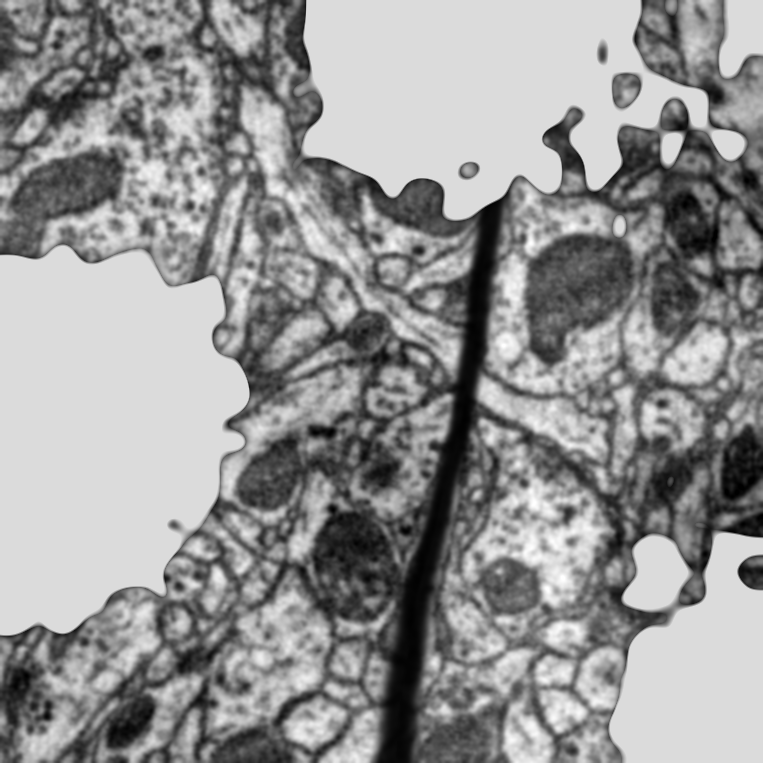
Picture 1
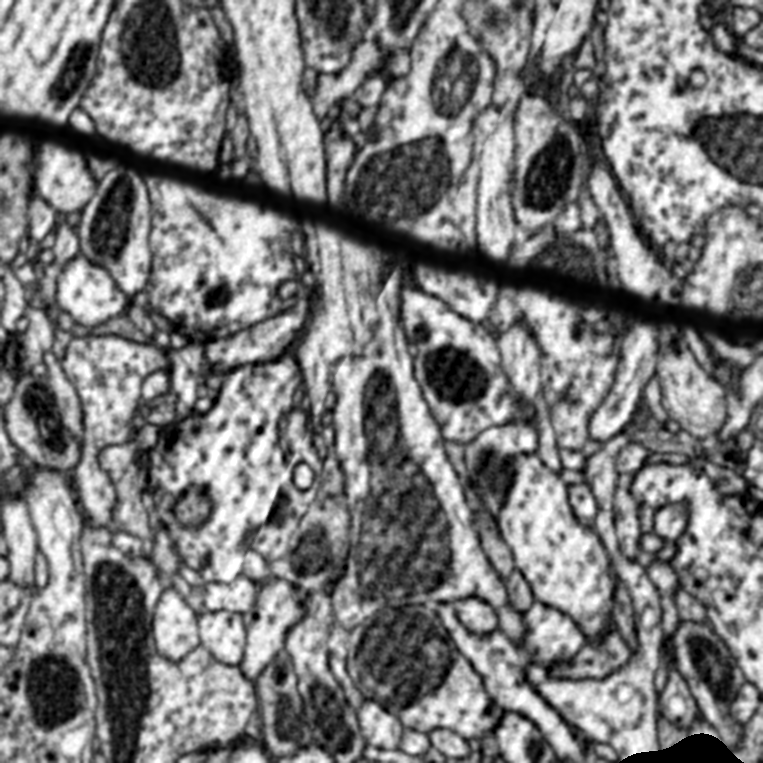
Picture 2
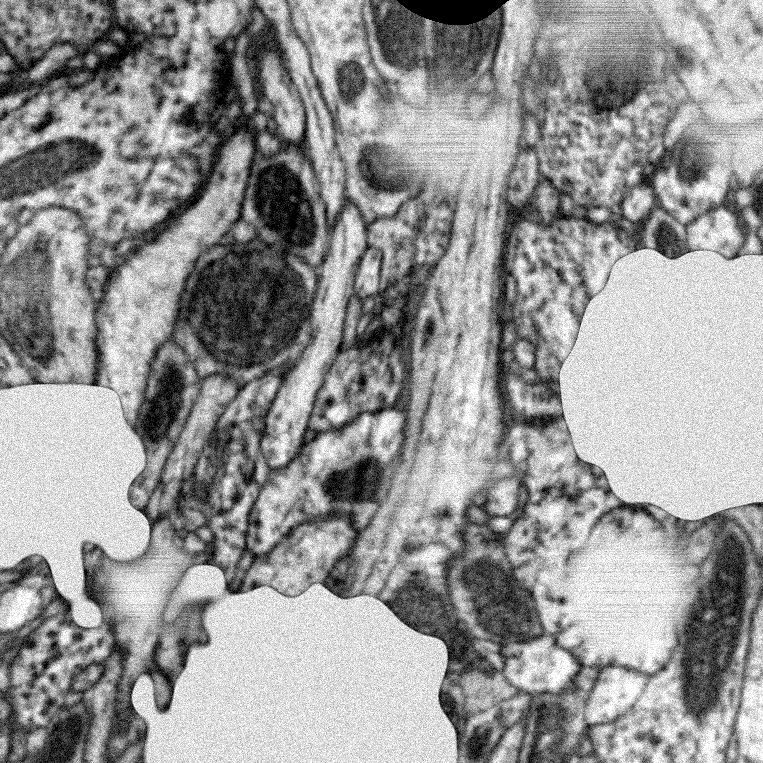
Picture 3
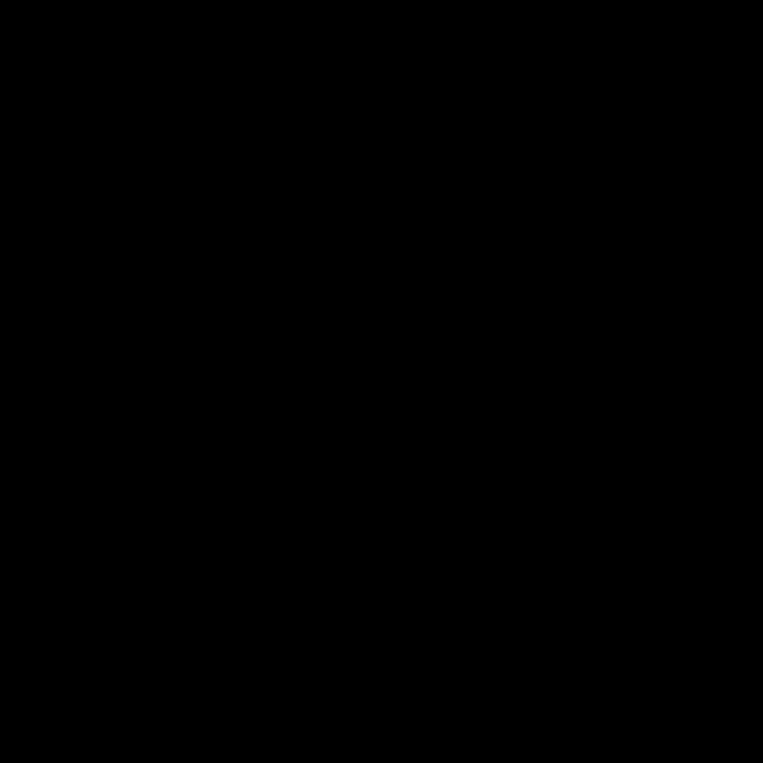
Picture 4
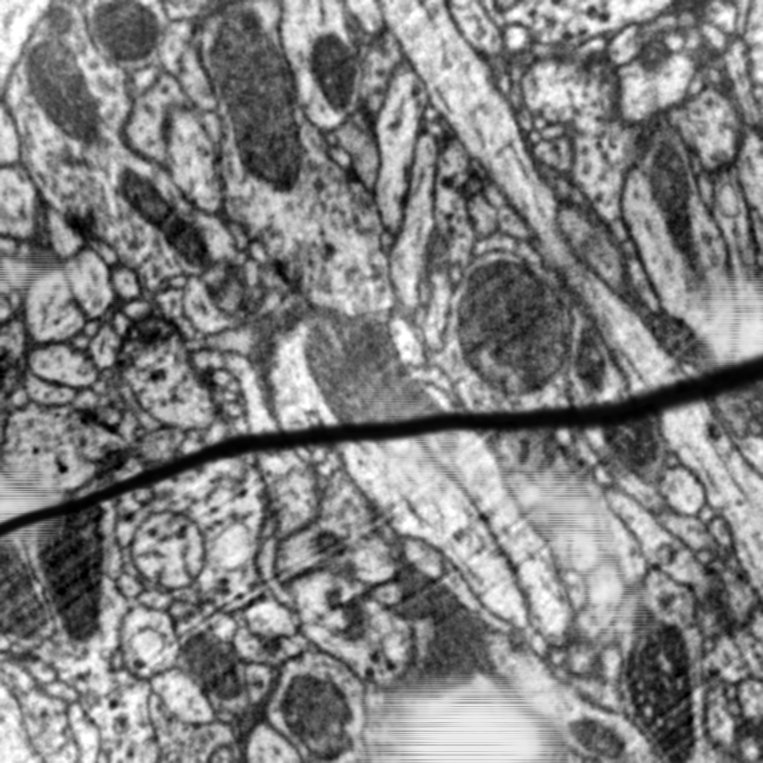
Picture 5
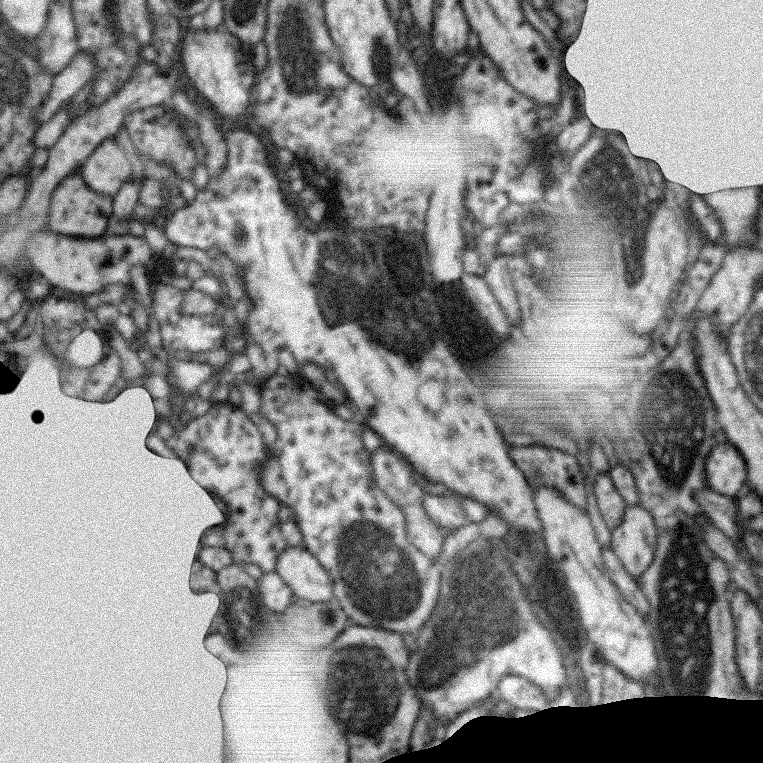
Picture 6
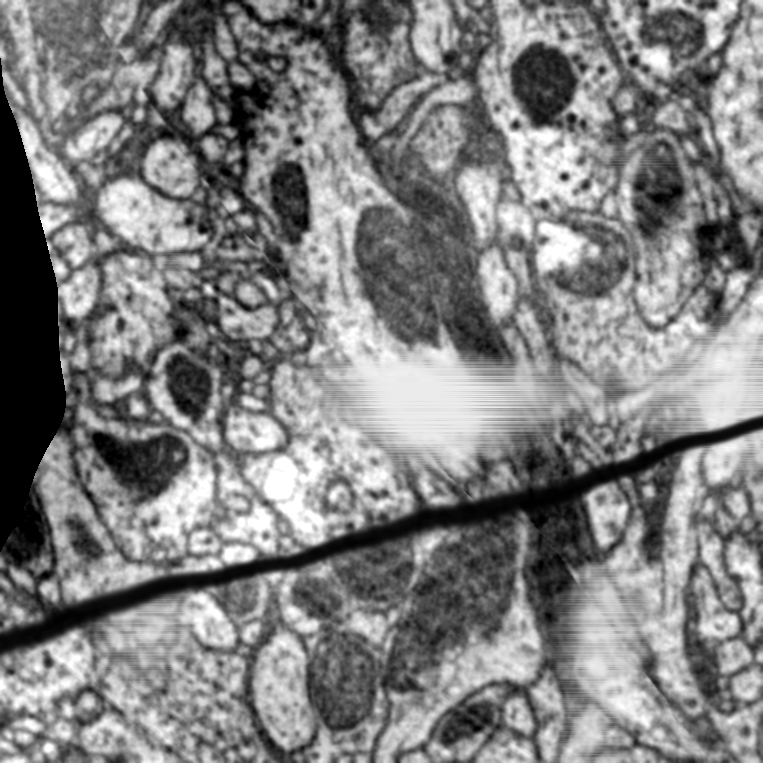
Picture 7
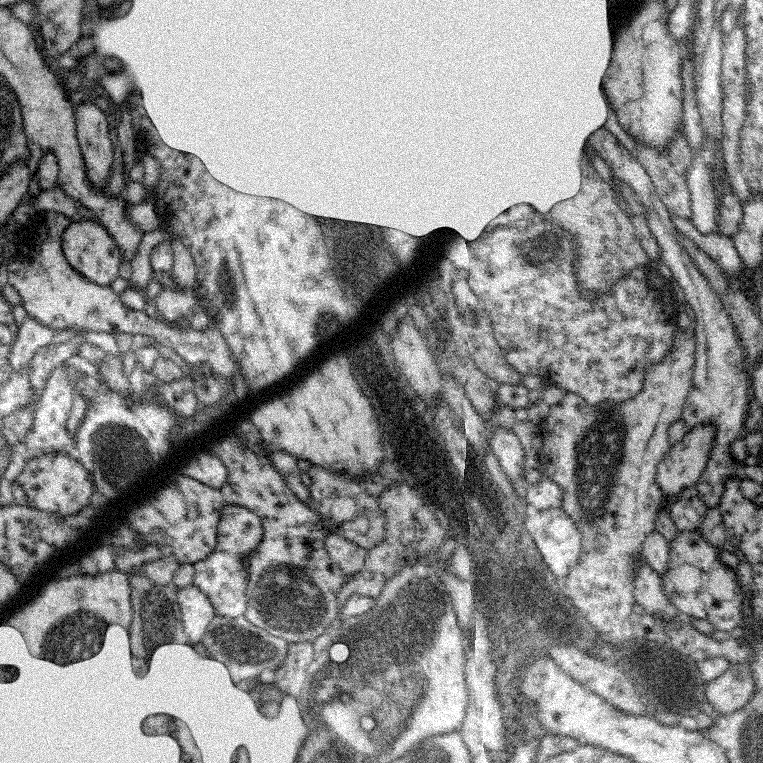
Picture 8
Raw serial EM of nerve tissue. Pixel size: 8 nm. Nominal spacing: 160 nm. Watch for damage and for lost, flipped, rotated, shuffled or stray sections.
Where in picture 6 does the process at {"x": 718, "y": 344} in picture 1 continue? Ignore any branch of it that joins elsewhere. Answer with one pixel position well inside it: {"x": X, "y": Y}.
{"x": 78, "y": 266}

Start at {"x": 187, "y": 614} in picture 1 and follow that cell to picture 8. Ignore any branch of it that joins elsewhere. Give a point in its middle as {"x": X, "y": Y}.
{"x": 682, "y": 468}

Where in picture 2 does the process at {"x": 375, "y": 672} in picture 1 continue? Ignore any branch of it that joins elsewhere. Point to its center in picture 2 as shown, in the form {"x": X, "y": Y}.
{"x": 476, "y": 617}

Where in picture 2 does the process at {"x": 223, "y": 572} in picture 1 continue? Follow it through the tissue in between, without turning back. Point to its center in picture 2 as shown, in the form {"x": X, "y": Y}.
{"x": 627, "y": 521}

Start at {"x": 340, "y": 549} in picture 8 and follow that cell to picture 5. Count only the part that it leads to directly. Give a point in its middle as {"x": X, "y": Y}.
{"x": 423, "y": 557}

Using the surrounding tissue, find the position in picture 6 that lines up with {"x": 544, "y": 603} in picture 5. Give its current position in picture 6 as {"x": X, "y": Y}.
{"x": 579, "y": 568}

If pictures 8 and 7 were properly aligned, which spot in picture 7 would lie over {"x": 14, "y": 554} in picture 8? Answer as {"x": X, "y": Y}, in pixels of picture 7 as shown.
{"x": 76, "y": 473}

